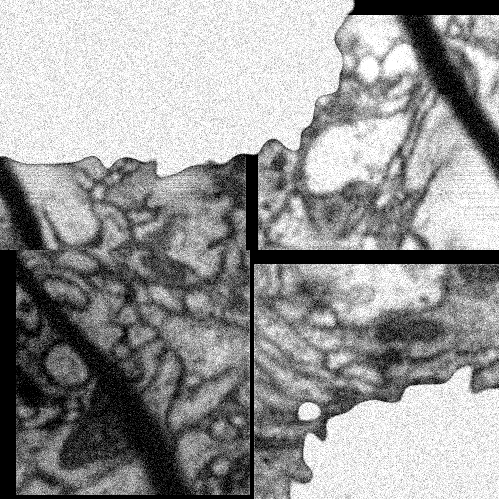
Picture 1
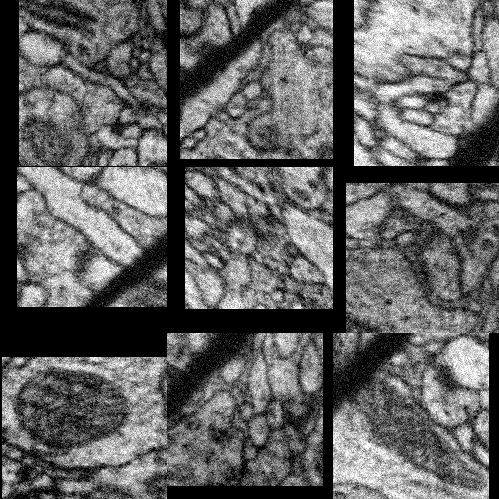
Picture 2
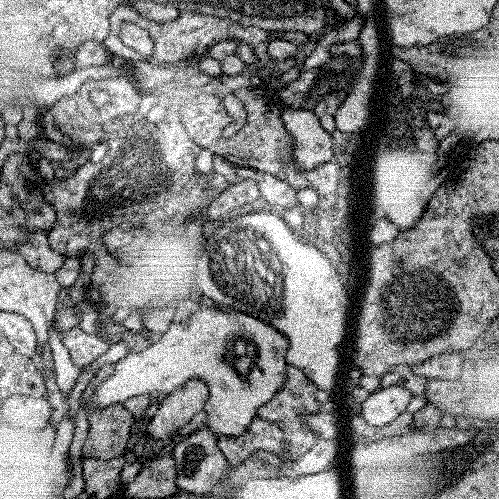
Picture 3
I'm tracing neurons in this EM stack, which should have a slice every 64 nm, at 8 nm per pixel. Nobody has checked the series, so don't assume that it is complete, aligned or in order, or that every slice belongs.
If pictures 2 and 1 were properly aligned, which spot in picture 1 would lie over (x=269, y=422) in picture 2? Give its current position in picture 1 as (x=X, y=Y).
(x=141, y=319)

